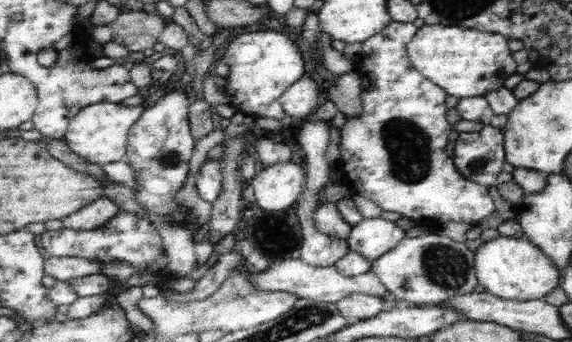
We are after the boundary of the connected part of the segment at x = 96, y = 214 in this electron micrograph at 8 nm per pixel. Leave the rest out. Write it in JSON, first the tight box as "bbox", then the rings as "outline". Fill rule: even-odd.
{"bbox":[62,198,121,230],"outline":[[[98,198],[62,218],[63,227],[73,230],[93,230],[113,218],[121,208],[111,199]]]}

